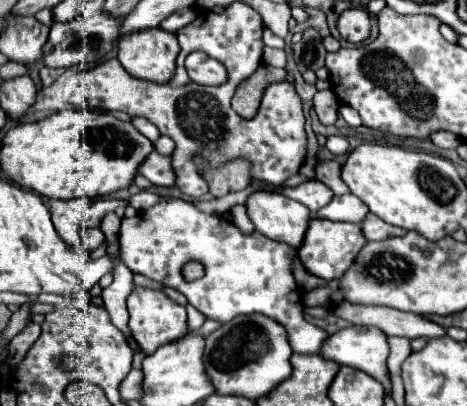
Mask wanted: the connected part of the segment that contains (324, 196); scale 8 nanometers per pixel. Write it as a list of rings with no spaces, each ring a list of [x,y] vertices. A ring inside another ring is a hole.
[[[309,180],[309,182],[299,184],[299,186],[295,187],[273,186],[260,181],[254,181],[251,184],[265,189],[273,188],[276,192],[285,194],[287,198],[293,198],[293,200],[305,204],[311,212],[317,212],[319,208],[323,208],[325,204],[329,204],[331,198],[333,198],[331,188],[327,188],[327,186],[325,186],[323,182],[319,182],[319,180]]]

